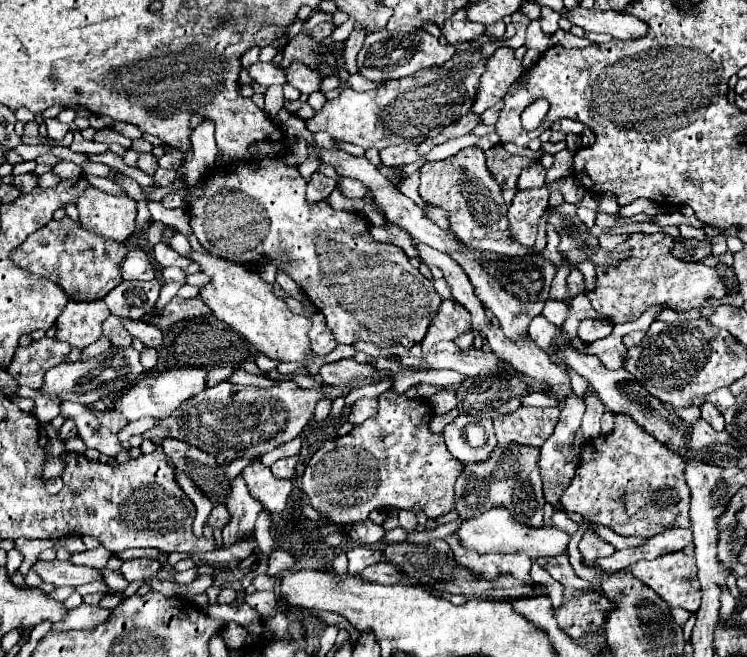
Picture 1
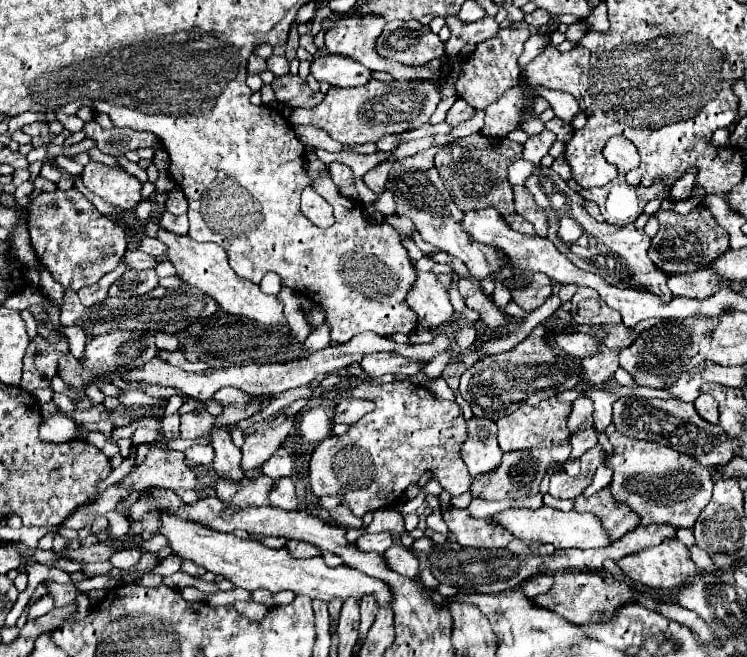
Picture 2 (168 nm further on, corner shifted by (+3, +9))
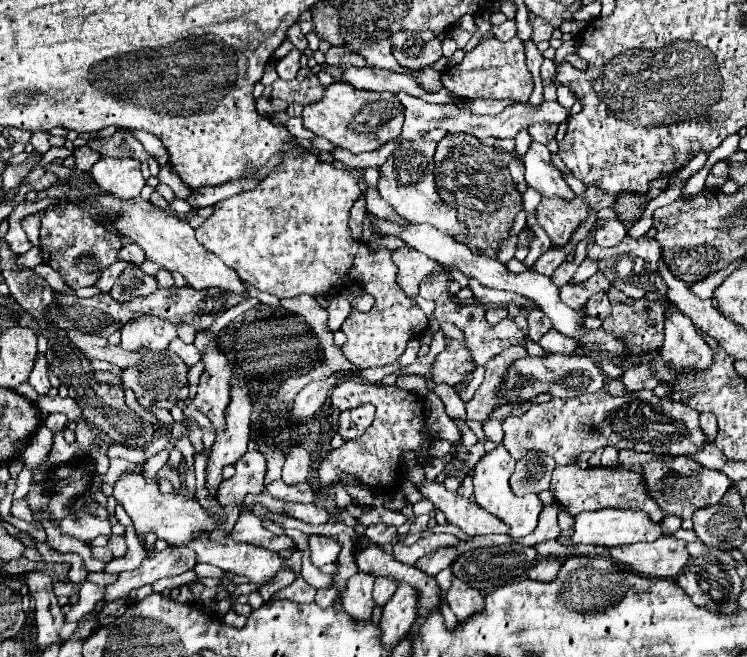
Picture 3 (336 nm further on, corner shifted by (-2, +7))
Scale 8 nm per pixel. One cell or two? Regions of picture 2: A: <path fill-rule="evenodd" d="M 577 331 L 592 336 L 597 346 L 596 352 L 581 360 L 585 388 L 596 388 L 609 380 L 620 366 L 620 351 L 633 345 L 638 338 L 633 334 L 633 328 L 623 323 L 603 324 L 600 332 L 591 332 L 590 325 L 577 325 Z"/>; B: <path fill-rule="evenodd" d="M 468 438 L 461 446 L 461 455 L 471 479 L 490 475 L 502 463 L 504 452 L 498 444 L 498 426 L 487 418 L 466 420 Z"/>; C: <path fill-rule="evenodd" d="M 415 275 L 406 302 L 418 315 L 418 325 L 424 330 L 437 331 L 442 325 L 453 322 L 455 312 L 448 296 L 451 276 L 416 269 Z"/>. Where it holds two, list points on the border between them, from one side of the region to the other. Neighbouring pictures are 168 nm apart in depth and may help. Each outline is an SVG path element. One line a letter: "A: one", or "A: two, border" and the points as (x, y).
A: one
B: one
C: one

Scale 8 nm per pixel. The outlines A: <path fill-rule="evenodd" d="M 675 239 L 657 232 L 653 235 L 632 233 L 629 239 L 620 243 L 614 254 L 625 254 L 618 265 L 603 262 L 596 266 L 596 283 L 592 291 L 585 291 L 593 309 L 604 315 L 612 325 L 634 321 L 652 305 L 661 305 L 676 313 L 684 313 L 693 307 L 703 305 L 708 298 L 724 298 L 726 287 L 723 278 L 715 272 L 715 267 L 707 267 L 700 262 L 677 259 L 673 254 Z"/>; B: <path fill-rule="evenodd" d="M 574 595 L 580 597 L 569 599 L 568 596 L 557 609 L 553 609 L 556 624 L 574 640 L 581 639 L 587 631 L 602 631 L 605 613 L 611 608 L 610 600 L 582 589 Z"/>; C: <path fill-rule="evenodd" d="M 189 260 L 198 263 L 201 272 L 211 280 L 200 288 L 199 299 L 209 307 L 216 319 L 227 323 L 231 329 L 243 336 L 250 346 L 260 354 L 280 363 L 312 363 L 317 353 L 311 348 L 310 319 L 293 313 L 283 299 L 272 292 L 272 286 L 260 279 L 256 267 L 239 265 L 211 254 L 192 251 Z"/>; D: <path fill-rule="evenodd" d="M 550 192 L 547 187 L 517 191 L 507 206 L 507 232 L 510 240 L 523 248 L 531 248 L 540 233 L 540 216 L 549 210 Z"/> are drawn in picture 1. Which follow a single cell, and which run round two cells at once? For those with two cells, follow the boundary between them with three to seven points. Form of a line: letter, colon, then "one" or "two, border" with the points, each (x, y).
A: one
B: one
C: one
D: one

